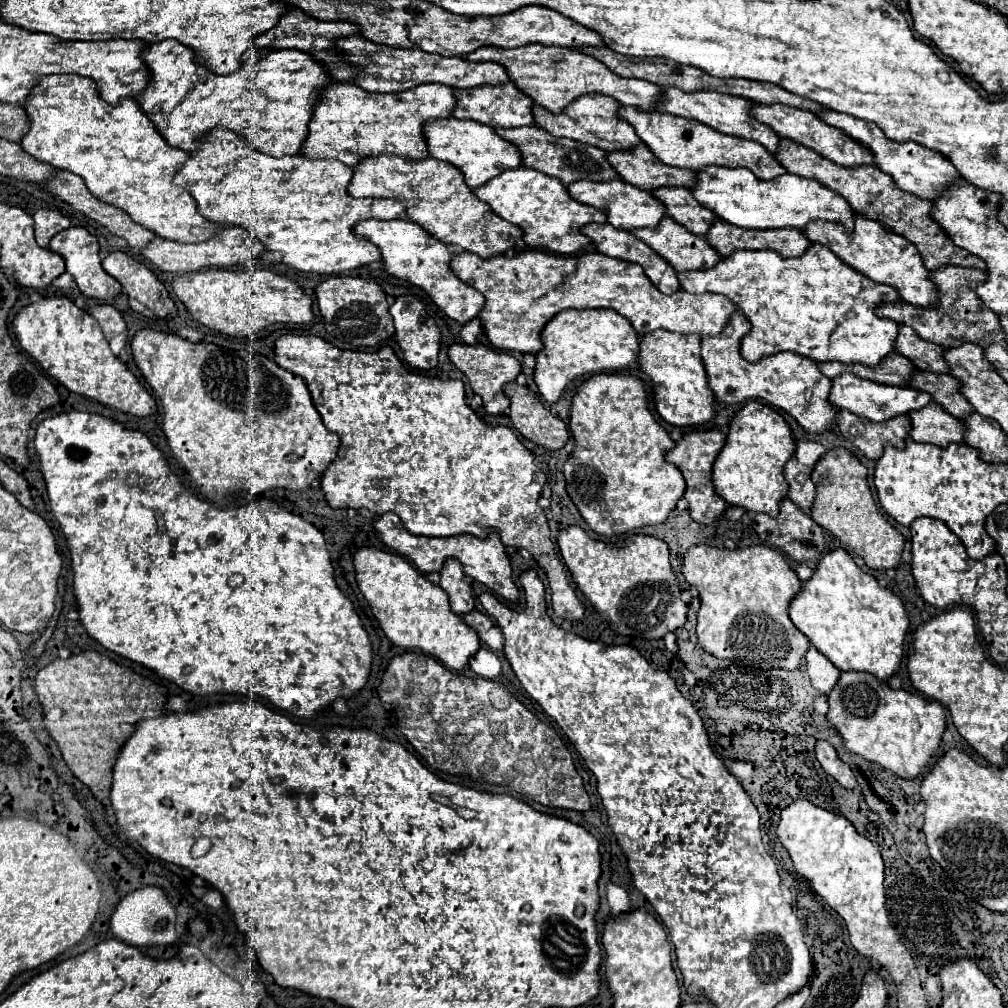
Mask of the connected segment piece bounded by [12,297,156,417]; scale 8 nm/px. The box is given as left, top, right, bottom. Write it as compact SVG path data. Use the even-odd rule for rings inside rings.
M44 297L38 303L22 307L12 325L20 347L32 355L48 375L52 375L72 393L90 397L136 417L156 413L154 397L138 383L128 367L116 355L112 355L96 319L78 309L68 297Z

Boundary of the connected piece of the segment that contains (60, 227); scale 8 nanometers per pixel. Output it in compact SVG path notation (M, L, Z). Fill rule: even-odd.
M38 209L34 213L34 221L36 221L36 225L34 225L36 243L40 247L48 247L50 239L56 233L60 233L60 231L64 231L64 229L70 227L70 221L64 215L52 211L52 209Z

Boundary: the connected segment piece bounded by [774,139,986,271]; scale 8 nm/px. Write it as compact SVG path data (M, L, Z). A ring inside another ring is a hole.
M780 139L780 151L776 151L774 157L780 161L782 167L786 167L788 173L820 181L828 189L832 189L838 195L842 195L856 213L860 213L860 215L864 215L868 219L874 219L874 221L882 223L886 229L890 229L892 233L902 235L904 239L908 239L912 245L916 245L916 249L918 249L918 253L922 257L922 263L924 263L924 267L928 271L936 271L942 265L960 265L960 267L986 269L984 261L980 261L976 255L956 247L950 241L950 237L942 231L942 227L932 221L932 217L930 217L932 203L930 201L902 191L878 167L874 167L874 165L840 167L840 165L830 163L828 159L820 157L816 151L812 151L812 149L804 147L804 145L798 145L798 143L790 141L790 139Z

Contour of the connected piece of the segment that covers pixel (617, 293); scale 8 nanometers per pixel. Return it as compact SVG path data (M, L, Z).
M538 249L522 251L514 257L496 255L482 259L474 253L454 255L450 269L460 281L468 283L484 295L484 307L478 313L488 341L502 351L520 351L536 355L542 349L542 327L562 309L614 309L630 321L638 335L666 329L676 333L694 335L718 335L728 323L736 305L724 295L702 293L690 295L676 291L674 295L660 293L642 267L622 259L612 259L592 253L556 255Z

